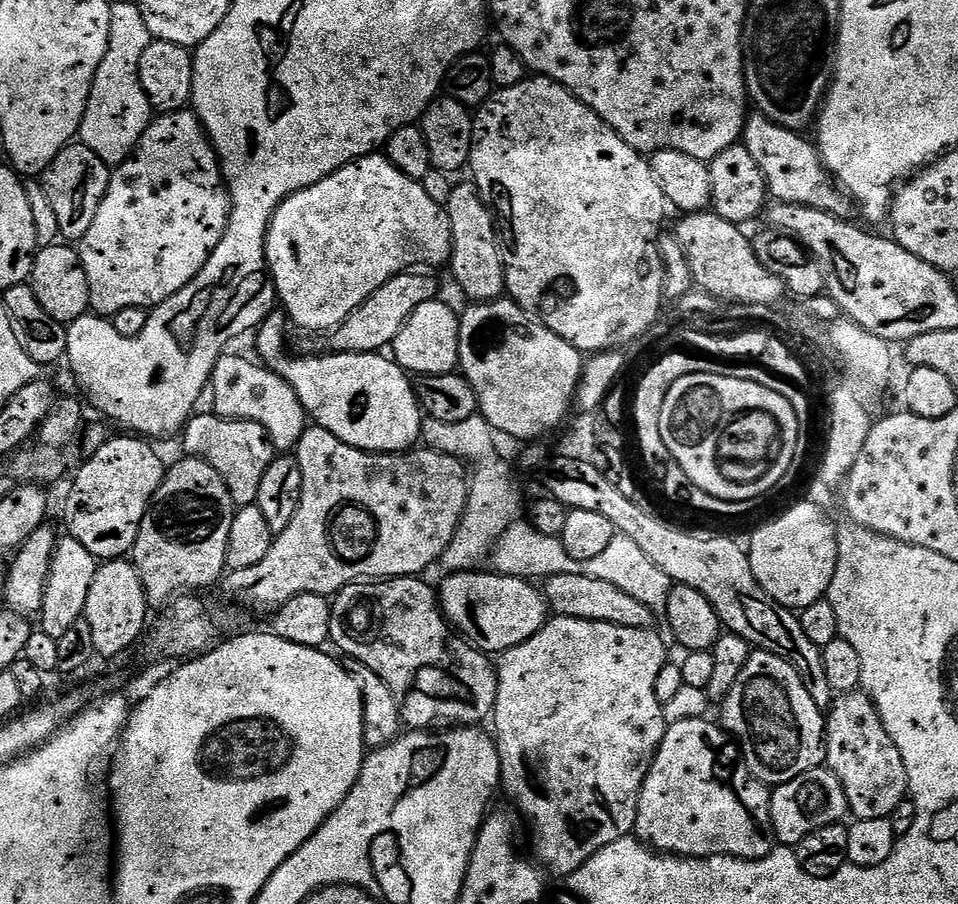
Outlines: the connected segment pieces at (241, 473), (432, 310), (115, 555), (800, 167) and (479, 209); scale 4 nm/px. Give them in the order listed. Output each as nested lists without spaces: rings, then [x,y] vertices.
[[[196,414],[189,419],[182,429],[184,448],[189,457],[204,460],[226,482],[232,495],[232,502],[237,506],[254,504],[258,498],[258,486],[262,486],[262,474],[273,462],[274,449],[266,430],[258,422],[228,420],[225,416]]]
[[[437,298],[430,302],[422,302],[410,318],[398,330],[398,338],[390,345],[391,359],[395,360],[405,372],[413,377],[421,376],[450,376],[453,375],[460,367],[460,316],[448,304],[443,304],[443,299]]]
[[[132,434],[119,435],[113,440],[112,437],[105,439],[104,445],[87,457],[64,504],[67,535],[82,542],[100,562],[118,560],[131,553],[140,524],[152,507],[152,499],[166,471],[166,464],[160,461],[147,439]]]
[[[756,110],[744,122],[742,143],[746,150],[750,150],[750,158],[758,162],[758,170],[762,170],[766,178],[768,195],[773,201],[808,206],[841,218],[849,215],[849,201],[845,193],[824,167],[820,152],[809,137],[807,140],[799,131],[775,124],[773,120]]]
[[[457,183],[452,189],[447,202],[448,217],[450,218],[450,230],[452,231],[452,258],[450,269],[456,284],[469,296],[472,302],[491,302],[499,300],[505,295],[506,285],[504,283],[504,257],[501,245],[498,243],[498,228],[494,223],[494,213],[487,204],[484,197],[476,189],[475,183]]]

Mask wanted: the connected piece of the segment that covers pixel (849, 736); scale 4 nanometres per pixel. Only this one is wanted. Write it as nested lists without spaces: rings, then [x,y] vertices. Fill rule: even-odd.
[[[863,690],[837,695],[824,722],[826,766],[846,792],[849,813],[857,820],[889,818],[908,796],[908,779],[902,754],[886,734],[874,702]]]

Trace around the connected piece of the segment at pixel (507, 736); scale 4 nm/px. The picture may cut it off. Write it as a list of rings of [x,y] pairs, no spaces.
[[[553,615],[542,626],[542,630],[526,638],[526,642],[499,653],[494,664],[498,694],[496,705],[492,708],[490,724],[496,727],[494,739],[500,759],[502,792],[516,803],[517,810],[528,819],[528,824],[532,827],[532,848],[537,856],[535,859],[549,873],[552,871],[556,876],[567,878],[578,871],[591,856],[598,854],[598,850],[610,846],[610,842],[618,842],[635,833],[640,791],[669,725],[664,721],[664,705],[658,702],[654,694],[654,682],[658,682],[658,670],[662,670],[662,666],[669,663],[669,660],[668,648],[664,645],[663,638],[652,628],[631,628],[610,622],[594,622],[558,615]]]

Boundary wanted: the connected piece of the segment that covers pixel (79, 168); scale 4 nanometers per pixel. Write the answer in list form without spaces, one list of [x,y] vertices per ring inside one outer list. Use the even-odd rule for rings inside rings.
[[[73,142],[64,148],[50,162],[44,171],[42,183],[46,190],[46,198],[50,198],[50,207],[58,218],[58,230],[61,237],[68,242],[79,242],[94,223],[94,214],[98,214],[98,206],[102,206],[102,198],[106,198],[106,190],[110,179],[109,165],[94,154],[82,143]]]

